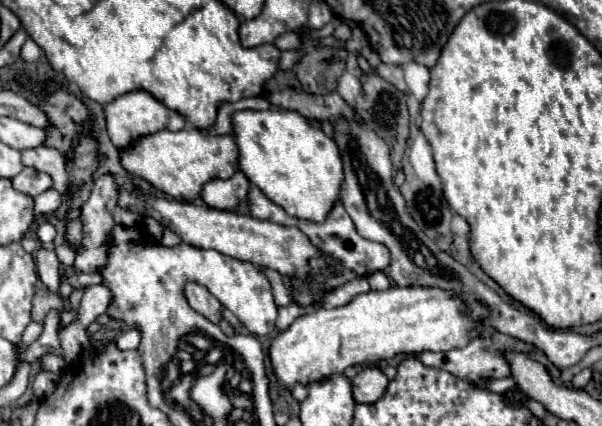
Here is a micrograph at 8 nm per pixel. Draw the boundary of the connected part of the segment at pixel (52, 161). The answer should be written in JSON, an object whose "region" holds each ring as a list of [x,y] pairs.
{"region":[[[40,146],[40,150],[22,150],[22,164],[48,172],[54,180],[54,188],[60,194],[68,192],[68,176],[64,168],[66,160],[60,150],[50,148],[50,146]]]}

